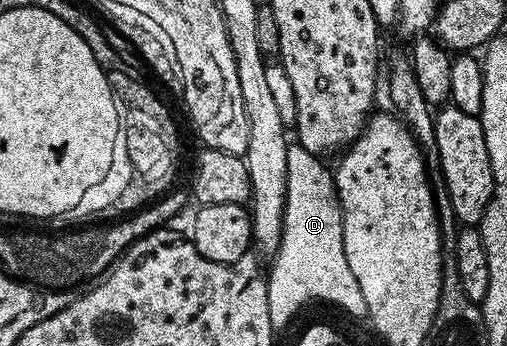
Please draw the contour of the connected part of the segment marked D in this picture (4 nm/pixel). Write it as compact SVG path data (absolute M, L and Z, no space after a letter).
M297 142L288 143L285 158L285 210L278 250L270 261L267 297L272 329L283 328L306 300L328 300L351 316L366 317L365 294L349 270L343 245L343 211L332 169Z

